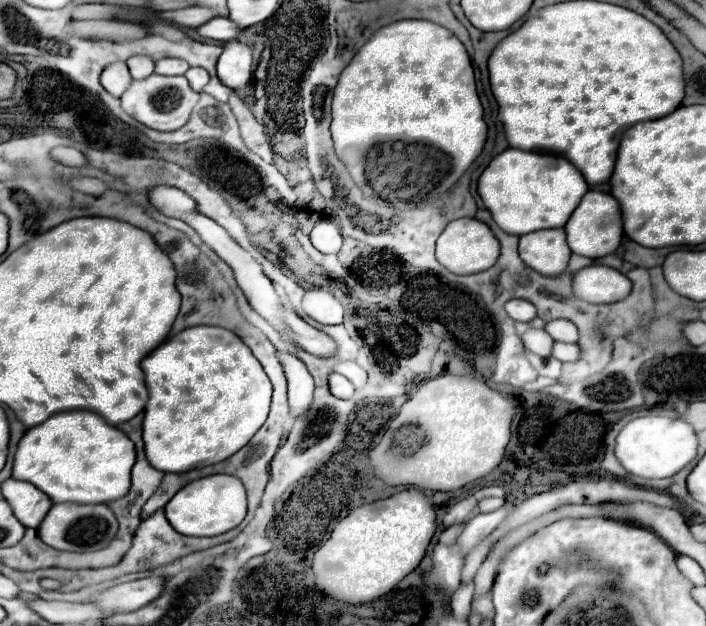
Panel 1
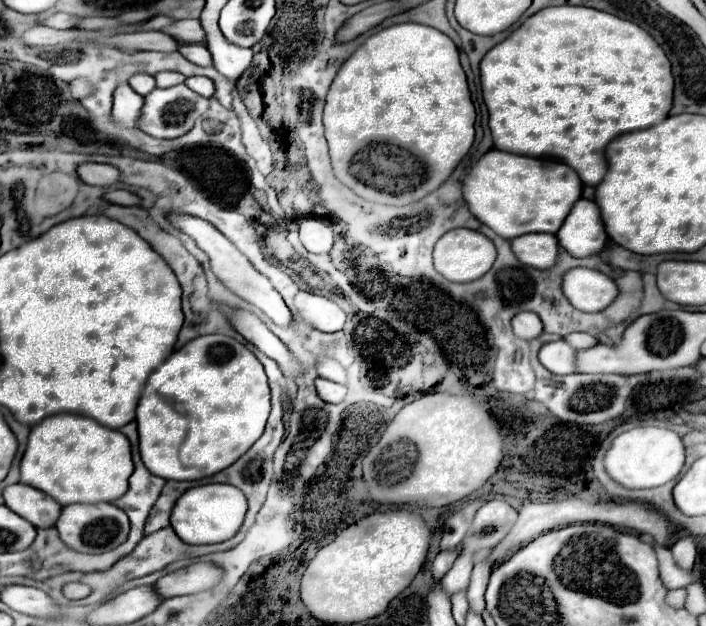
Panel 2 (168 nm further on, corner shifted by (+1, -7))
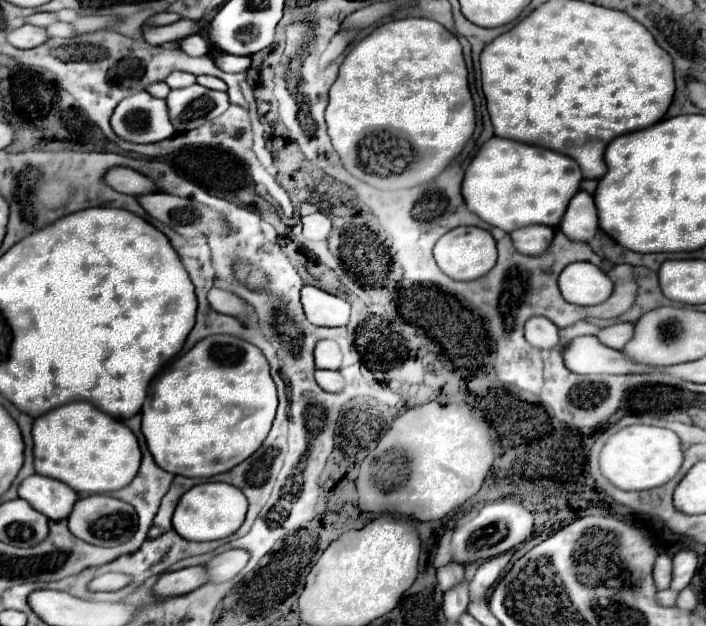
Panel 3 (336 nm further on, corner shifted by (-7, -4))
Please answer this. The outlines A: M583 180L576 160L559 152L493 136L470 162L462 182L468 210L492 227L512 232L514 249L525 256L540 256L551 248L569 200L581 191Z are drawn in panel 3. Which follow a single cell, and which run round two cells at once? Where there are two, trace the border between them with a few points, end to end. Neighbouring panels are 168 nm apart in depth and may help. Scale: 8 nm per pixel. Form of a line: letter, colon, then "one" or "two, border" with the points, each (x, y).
A: two, border (555, 230), (549, 225), (531, 224), (517, 227), (511, 231)

